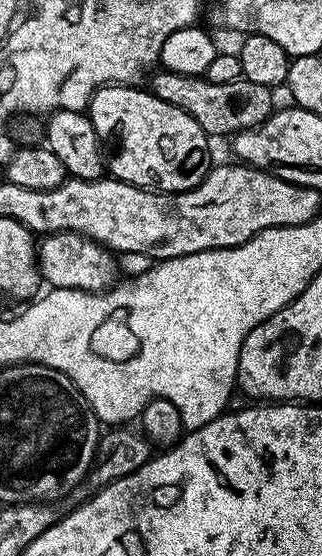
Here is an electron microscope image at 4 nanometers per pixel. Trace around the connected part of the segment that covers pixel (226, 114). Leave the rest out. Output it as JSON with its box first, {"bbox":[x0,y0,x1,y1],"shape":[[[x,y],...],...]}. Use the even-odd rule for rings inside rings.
{"bbox":[151,70,275,138],"shape":[[[164,70],[154,71],[153,74],[153,85],[151,85],[153,95],[163,98],[163,102],[171,102],[171,106],[191,114],[191,118],[195,118],[195,122],[199,122],[201,129],[210,138],[216,138],[216,136],[229,138],[236,133],[246,132],[249,128],[262,124],[275,111],[274,89],[259,86],[259,82],[251,82],[242,78],[235,82],[216,84],[205,79],[204,76],[188,76]]]}

